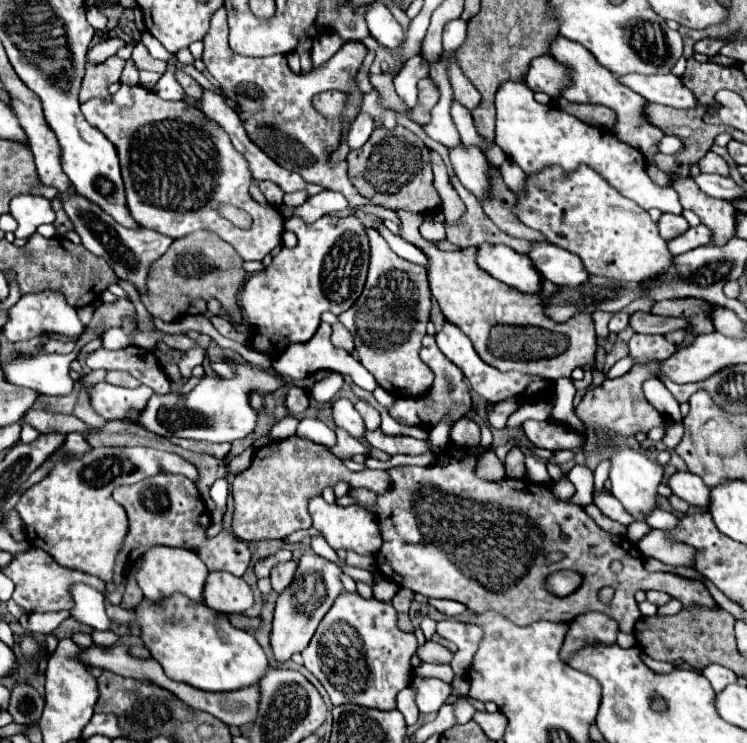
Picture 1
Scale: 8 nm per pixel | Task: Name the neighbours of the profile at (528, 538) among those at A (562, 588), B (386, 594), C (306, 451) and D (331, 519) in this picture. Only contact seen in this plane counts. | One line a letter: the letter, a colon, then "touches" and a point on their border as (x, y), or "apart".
A: touches (572, 591)
B: touches (388, 578)
C: touches (389, 480)
D: touches (379, 531)

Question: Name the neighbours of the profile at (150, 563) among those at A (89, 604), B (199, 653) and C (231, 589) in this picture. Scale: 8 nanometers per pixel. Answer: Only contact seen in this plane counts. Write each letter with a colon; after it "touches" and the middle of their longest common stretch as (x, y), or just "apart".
A: apart
B: touches (171, 597)
C: touches (204, 587)

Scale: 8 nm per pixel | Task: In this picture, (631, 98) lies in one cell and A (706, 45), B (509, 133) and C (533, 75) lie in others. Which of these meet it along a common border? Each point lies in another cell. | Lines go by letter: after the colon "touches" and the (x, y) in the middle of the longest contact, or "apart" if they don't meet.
A: apart
B: touches (628, 144)
C: touches (566, 66)

